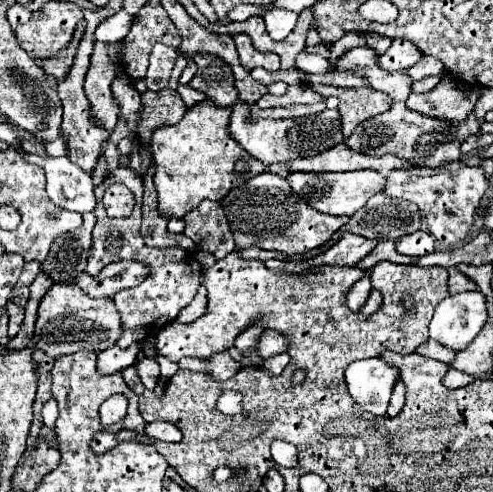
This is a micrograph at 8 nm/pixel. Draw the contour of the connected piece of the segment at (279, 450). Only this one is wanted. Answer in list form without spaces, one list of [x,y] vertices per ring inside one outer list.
[[[272,442],[272,458],[282,468],[294,468],[296,466],[296,448],[288,442]]]

